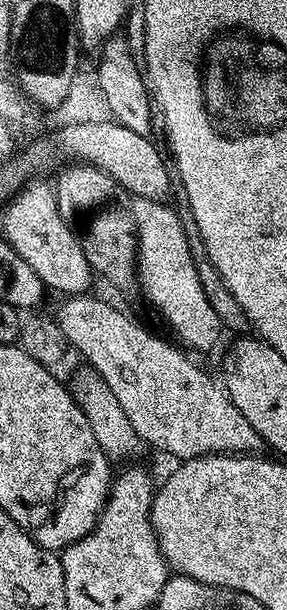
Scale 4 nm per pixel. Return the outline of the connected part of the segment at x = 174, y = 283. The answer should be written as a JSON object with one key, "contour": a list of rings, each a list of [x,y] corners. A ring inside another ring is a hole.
{"contour":[[[137,200],[134,212],[138,289],[144,292],[145,299],[154,308],[160,309],[165,323],[176,332],[177,342],[183,343],[189,350],[214,348],[222,334],[222,326],[214,307],[210,307],[210,299],[206,299],[206,291],[202,291],[202,283],[190,255],[190,243],[186,239],[186,231],[182,231],[176,209],[164,201]]]}

